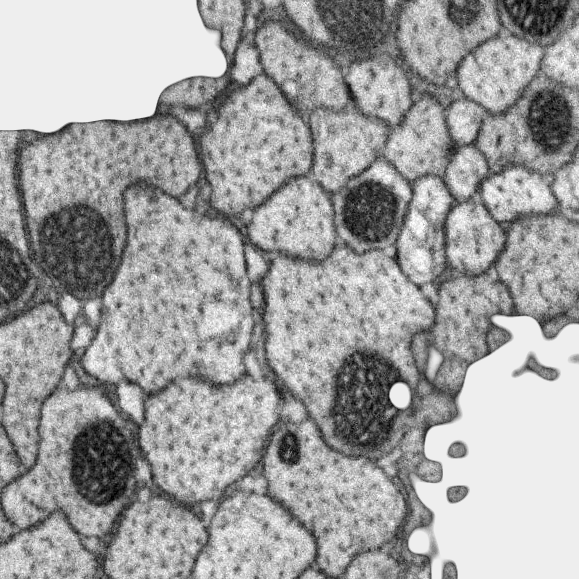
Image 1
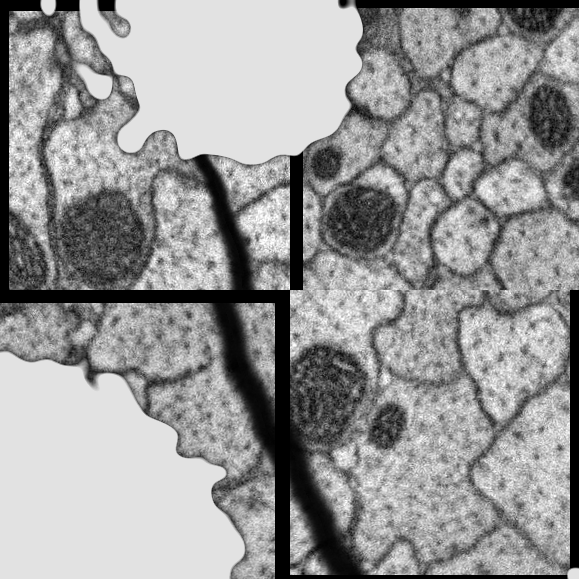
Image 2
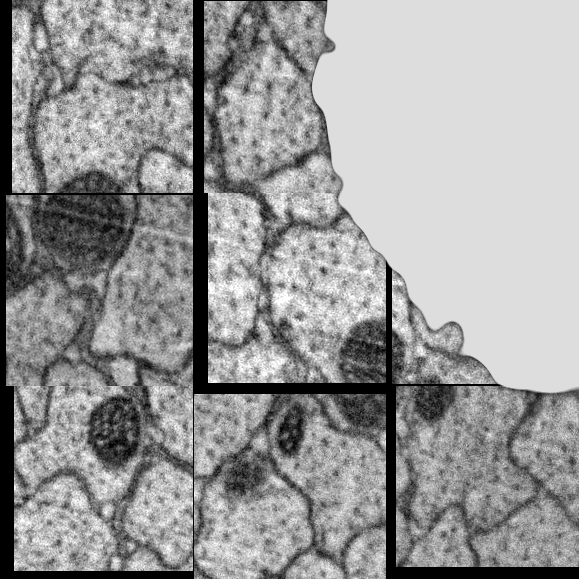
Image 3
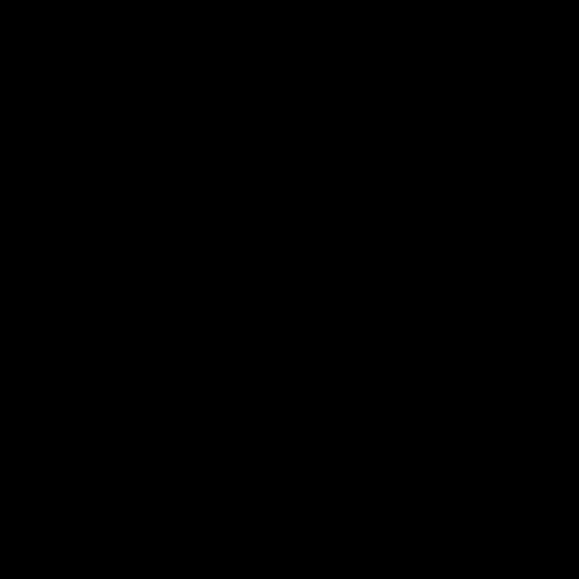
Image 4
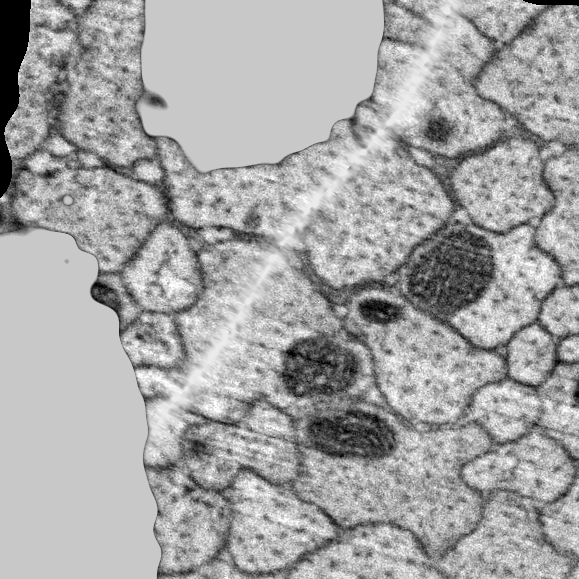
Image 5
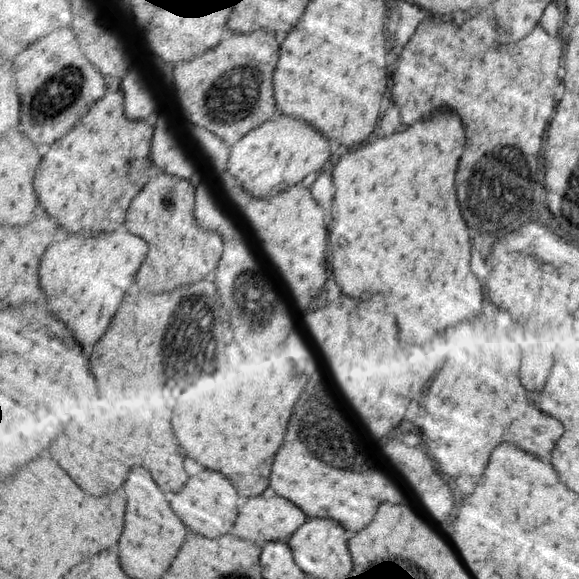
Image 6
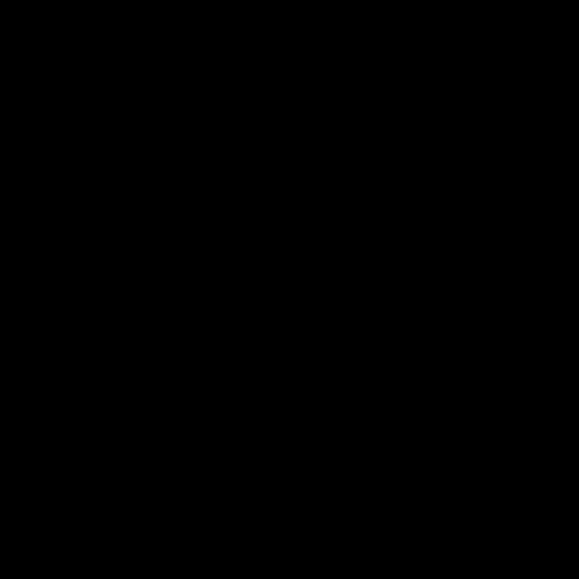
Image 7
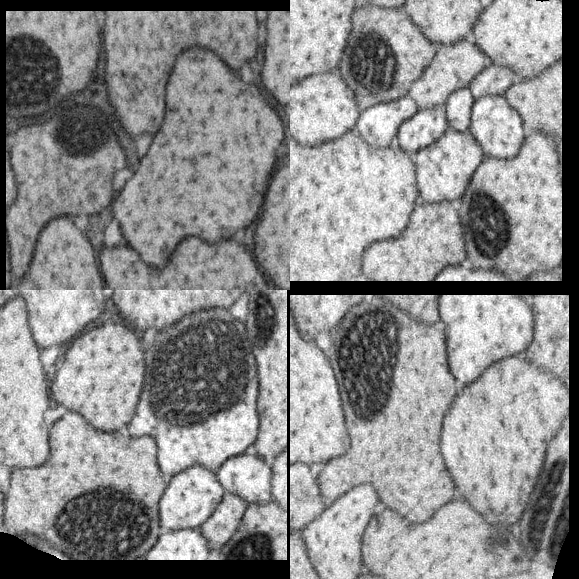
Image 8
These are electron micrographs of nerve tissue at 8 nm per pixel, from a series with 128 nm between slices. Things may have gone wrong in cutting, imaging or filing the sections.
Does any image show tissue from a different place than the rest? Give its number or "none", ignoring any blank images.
none

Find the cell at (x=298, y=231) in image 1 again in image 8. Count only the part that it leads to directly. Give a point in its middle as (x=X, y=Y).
(x=321, y=109)

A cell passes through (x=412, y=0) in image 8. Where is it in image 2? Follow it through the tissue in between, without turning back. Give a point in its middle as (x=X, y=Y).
(x=374, y=80)

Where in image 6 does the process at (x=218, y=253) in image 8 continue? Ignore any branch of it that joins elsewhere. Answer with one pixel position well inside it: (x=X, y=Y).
(x=351, y=350)

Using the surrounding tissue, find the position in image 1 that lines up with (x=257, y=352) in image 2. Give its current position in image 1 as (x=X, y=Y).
(x=304, y=326)

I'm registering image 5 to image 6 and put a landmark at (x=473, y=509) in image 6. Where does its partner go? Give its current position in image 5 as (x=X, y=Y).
(x=522, y=121)

